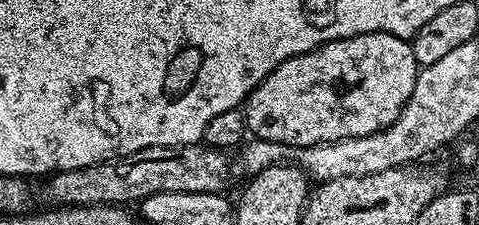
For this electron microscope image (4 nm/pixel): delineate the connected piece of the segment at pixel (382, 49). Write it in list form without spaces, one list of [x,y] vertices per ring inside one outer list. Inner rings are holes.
[[[372,32],[371,34],[361,34],[351,38],[341,38],[335,42],[326,42],[323,46],[310,51],[308,54],[297,54],[294,58],[284,60],[247,96],[244,103],[246,129],[254,138],[263,138],[269,142],[284,144],[285,146],[317,146],[323,142],[339,142],[340,140],[375,134],[381,130],[386,130],[400,116],[400,112],[412,96],[412,90],[416,88],[416,76],[419,69],[413,45],[407,39],[397,38],[391,34]]]

